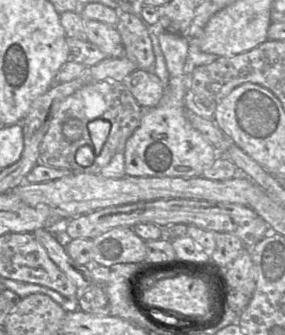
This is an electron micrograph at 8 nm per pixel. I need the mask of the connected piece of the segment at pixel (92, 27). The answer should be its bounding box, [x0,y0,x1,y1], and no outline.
[85,20,125,57]

